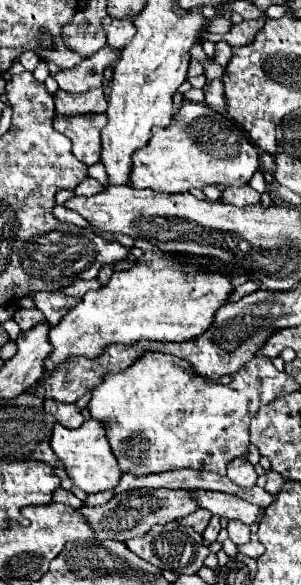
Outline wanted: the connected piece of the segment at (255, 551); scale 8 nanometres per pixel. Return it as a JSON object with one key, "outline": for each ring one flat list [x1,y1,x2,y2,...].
{"outline":[[250,541,250,543,242,545,242,547,238,547,238,551,240,551,242,555,246,555,246,557,258,559,258,557,264,553,264,547,262,547,258,541]]}

